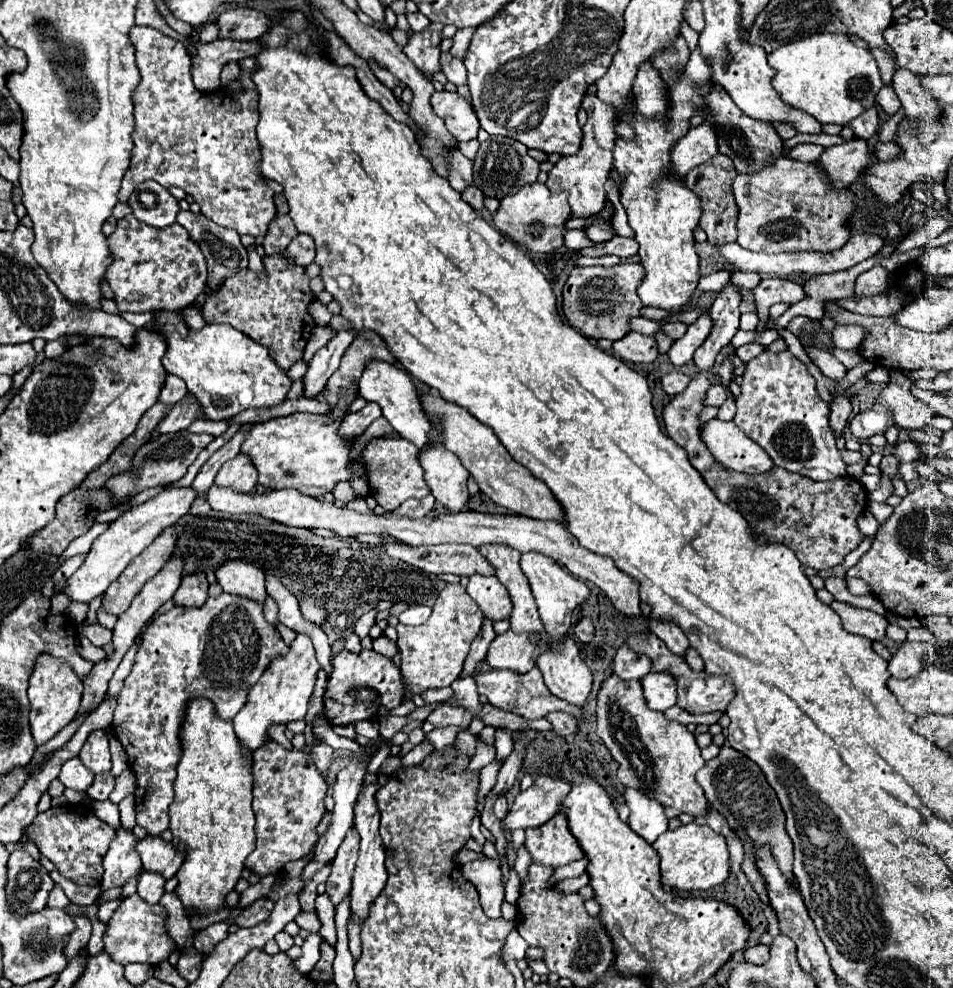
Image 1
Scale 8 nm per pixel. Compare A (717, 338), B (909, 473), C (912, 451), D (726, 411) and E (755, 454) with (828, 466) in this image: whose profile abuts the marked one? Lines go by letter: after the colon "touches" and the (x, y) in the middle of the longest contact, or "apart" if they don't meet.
A: touches (806, 475)
B: apart
C: apart
D: touches (736, 409)
E: touches (754, 441)

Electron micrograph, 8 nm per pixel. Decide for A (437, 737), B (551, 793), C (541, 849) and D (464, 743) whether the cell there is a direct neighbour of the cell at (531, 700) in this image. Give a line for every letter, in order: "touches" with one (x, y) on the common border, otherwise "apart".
A: apart
B: apart
C: apart
D: apart

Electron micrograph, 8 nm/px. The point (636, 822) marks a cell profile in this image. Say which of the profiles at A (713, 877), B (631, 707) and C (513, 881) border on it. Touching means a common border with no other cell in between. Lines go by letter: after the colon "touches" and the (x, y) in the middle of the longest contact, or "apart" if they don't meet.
A: touches (659, 835)
B: touches (646, 794)
C: apart

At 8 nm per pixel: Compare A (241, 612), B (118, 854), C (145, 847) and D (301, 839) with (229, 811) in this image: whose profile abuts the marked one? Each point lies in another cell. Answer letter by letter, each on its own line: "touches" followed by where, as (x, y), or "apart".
A: touches (180, 747)
B: apart
C: touches (183, 853)
D: touches (252, 809)

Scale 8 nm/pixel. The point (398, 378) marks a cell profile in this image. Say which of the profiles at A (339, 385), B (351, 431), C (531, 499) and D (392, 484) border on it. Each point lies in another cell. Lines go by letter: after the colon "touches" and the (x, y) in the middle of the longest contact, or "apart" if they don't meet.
A: touches (365, 367)
B: touches (378, 406)
C: touches (424, 411)
D: touches (410, 441)

